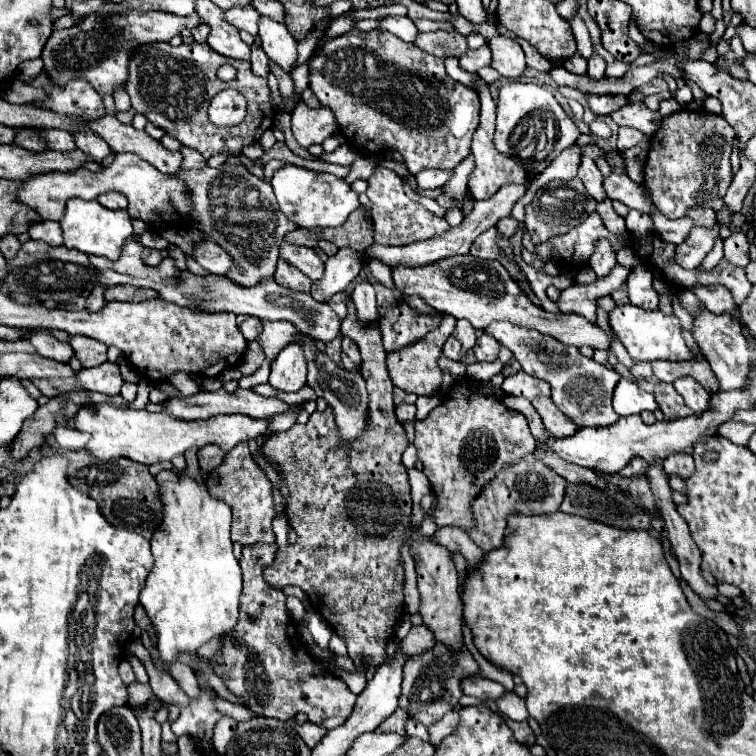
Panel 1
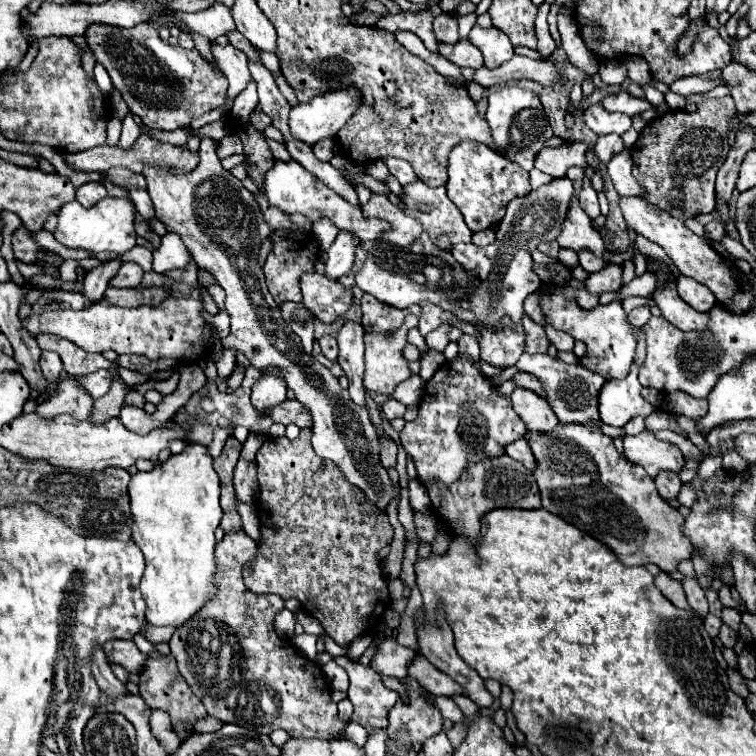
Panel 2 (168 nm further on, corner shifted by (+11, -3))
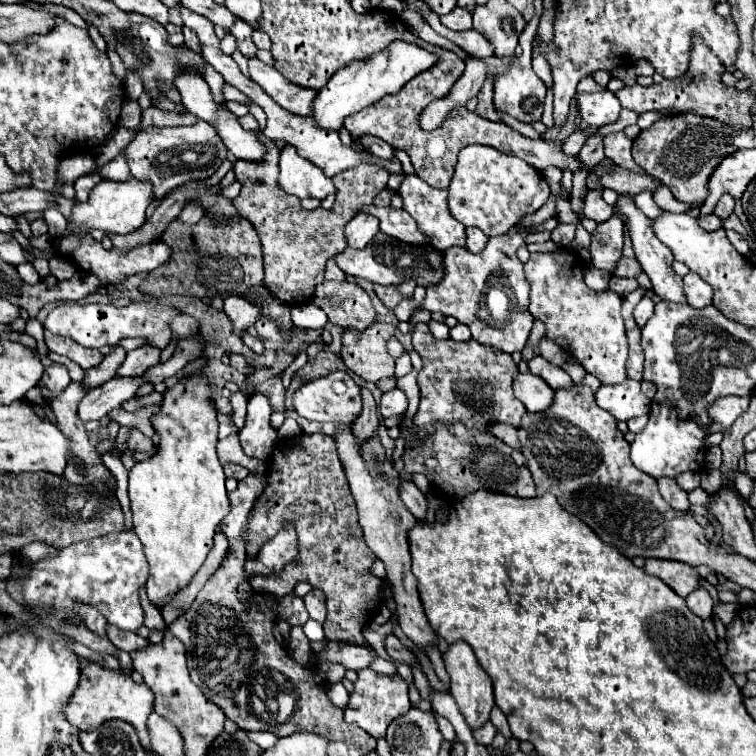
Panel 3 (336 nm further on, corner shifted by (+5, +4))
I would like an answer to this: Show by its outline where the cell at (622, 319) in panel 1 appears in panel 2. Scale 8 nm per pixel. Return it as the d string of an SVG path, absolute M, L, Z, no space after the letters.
M552 281L542 283L538 295L546 323L550 323L554 329L568 333L570 337L586 345L586 353L584 357L580 357L582 367L588 367L588 371L596 371L606 381L624 379L628 375L636 351L636 341L630 333L630 325L626 323L626 313L618 301L612 301L608 305L598 305L594 309L582 309L576 301L566 299L564 289Z

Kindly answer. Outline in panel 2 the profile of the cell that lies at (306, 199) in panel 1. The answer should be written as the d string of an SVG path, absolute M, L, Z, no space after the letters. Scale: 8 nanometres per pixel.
M276 161L274 167L268 171L264 185L266 185L266 195L268 195L270 205L278 207L280 211L284 211L288 215L304 213L310 221L328 217L338 229L356 233L362 243L370 241L370 239L378 239L380 235L384 235L384 231L388 231L388 221L366 219L362 215L360 205L352 205L346 199L340 199L340 195L336 195L332 189L328 189L324 183L320 183L320 179L316 179L316 175L312 175L310 171L300 167L300 163L296 163L296 161L288 161L288 163Z

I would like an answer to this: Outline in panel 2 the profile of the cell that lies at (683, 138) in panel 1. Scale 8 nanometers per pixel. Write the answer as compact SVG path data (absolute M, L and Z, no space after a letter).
M730 95L704 99L694 113L668 111L642 129L630 153L634 161L632 175L646 189L648 203L682 221L716 209L714 181L718 167L730 151L728 119L732 119L734 113L734 99Z

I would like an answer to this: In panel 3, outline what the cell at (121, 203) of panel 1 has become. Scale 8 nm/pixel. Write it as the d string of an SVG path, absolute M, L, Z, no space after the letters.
M88 174L88 176L78 178L76 184L74 184L76 200L78 200L78 202L86 202L88 196L90 196L90 192L92 192L92 188L94 188L98 182L102 182L102 176L100 176L100 174Z

